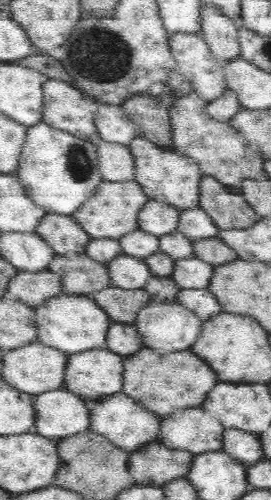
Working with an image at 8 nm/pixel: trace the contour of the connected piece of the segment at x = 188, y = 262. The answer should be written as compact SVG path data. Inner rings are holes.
M193 256L176 260L170 277L181 289L200 289L208 287L212 273L214 273L214 267L210 263L204 263Z

